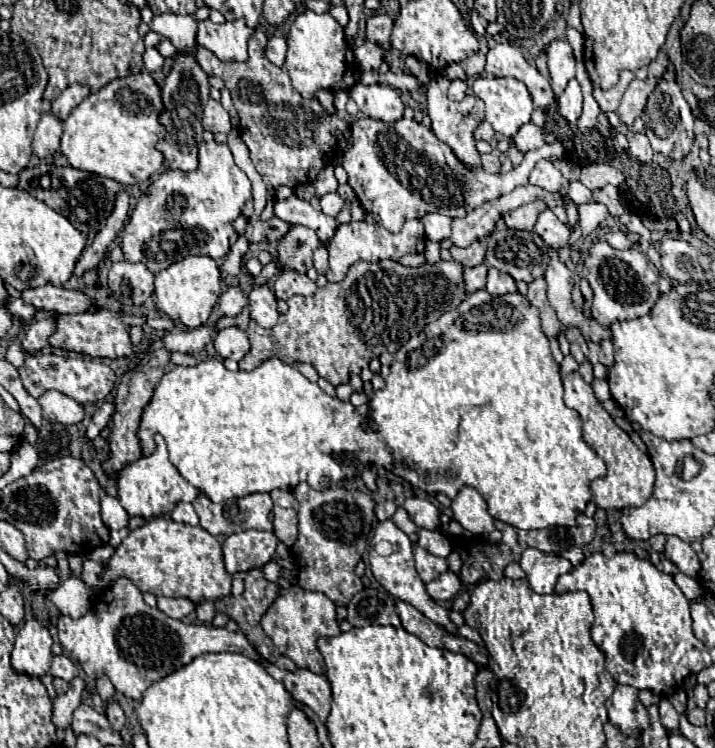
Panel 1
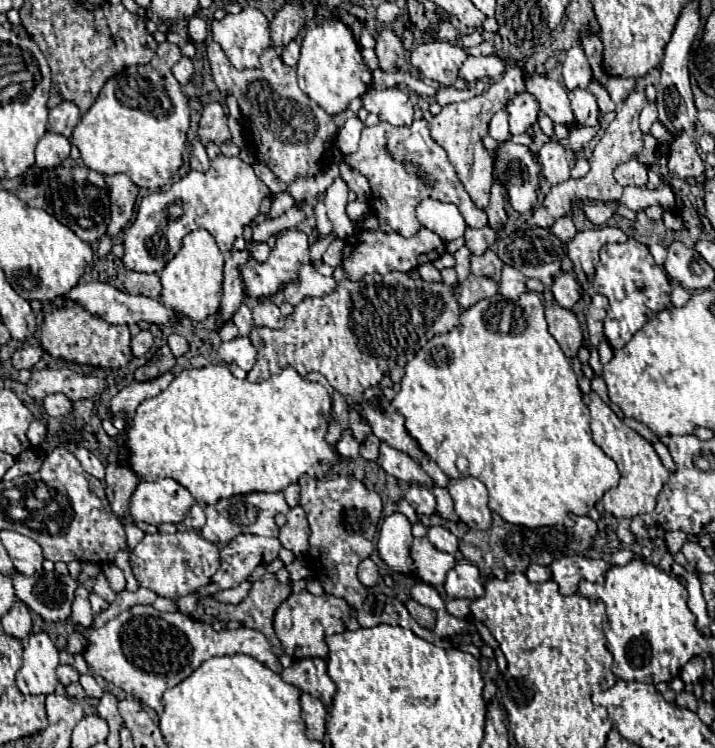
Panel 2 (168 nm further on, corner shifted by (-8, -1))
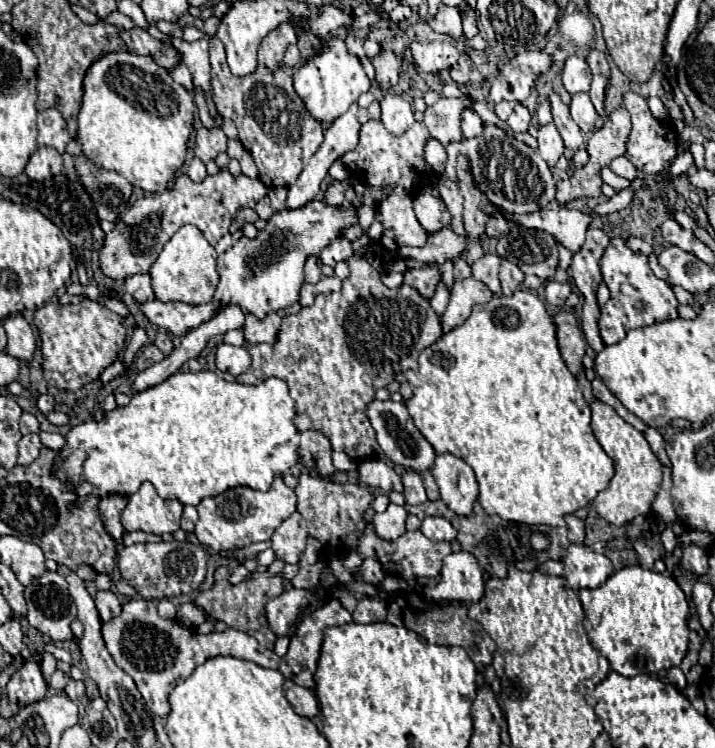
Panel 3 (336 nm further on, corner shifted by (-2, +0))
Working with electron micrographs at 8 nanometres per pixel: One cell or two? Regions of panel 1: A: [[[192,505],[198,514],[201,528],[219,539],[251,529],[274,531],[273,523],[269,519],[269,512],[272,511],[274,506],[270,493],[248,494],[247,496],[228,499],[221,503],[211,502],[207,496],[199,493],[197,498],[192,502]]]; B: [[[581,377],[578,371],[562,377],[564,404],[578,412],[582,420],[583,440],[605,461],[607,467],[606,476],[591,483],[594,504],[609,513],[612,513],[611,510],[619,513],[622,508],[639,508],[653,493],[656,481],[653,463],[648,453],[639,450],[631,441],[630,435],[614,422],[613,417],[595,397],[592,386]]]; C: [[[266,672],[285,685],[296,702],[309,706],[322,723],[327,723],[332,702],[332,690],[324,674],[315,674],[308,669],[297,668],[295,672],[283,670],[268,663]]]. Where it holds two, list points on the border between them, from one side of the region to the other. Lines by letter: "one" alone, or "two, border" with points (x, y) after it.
A: one
B: one
C: one

